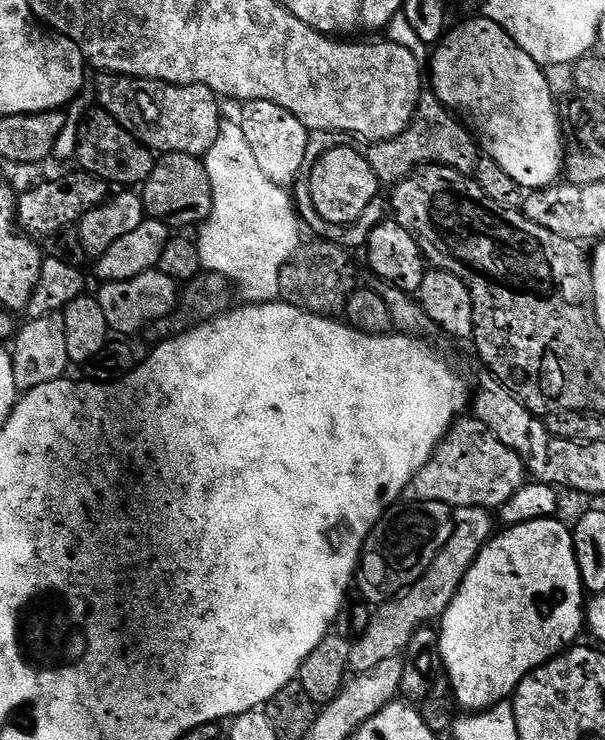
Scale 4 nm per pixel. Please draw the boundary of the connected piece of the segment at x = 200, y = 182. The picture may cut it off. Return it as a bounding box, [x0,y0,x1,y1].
[142,153,212,225]

